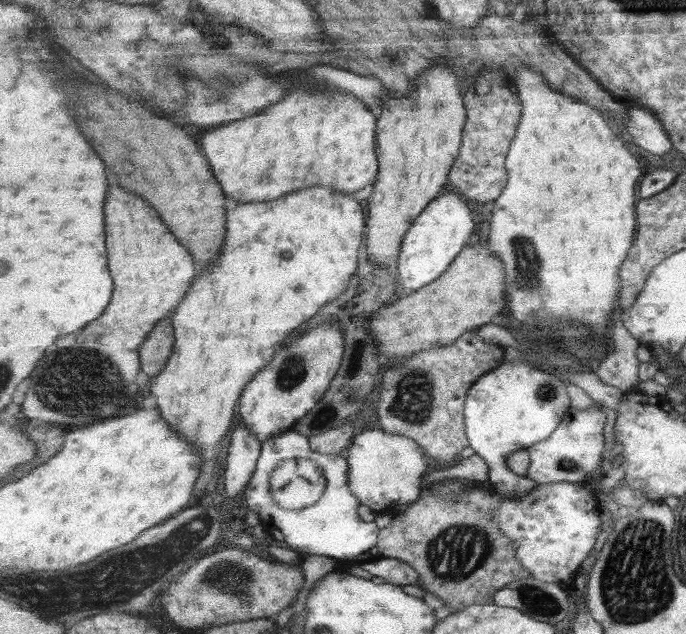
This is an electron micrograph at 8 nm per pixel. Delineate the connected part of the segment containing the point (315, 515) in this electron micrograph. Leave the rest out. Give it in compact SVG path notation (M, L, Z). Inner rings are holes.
M290 429L287 432L283 432L262 442L262 455L259 457L258 466L242 496L246 499L248 510L260 513L262 530L273 540L286 543L293 551L298 552L301 556L304 556L303 552L307 552L307 554L323 555L335 560L351 560L354 564L361 564L366 559L375 559L377 557L375 552L380 530L375 522L365 522L357 512L359 511L360 505L359 498L353 496L353 492L349 488L349 467L347 457L343 458L339 454L321 454L311 448L309 438ZM290 458L308 458L309 460L314 460L323 469L328 480L324 495L313 506L303 508L303 510L293 511L281 508L281 505L275 500L271 490L271 477L273 472L277 470L277 467L284 460L289 460Z

